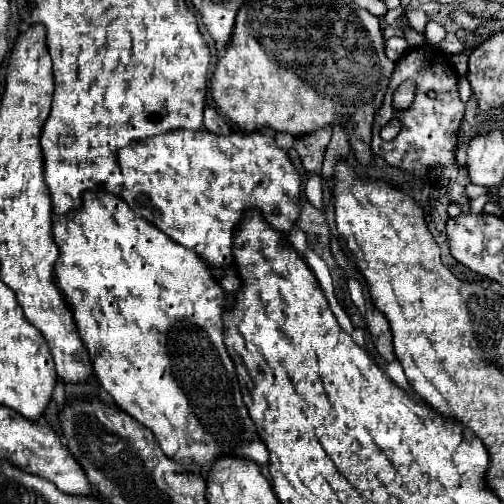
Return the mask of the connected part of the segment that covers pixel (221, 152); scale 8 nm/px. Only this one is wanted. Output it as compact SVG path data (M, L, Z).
M206 106L204 108L204 130L178 130L178 132L164 132L164 134L158 134L158 136L150 136L146 140L136 140L136 142L130 142L126 146L122 146L118 150L118 166L122 170L122 176L124 176L124 186L122 186L122 200L126 200L126 204L130 204L130 208L134 212L138 212L140 216L146 216L146 220L150 220L156 228L160 228L162 232L166 232L166 236L170 236L174 242L182 244L184 248L190 248L194 250L198 256L202 256L210 266L232 266L232 234L234 234L234 228L238 226L238 220L242 218L242 212L248 210L248 208L258 208L262 210L264 214L264 220L268 224L272 224L274 228L278 228L280 232L284 232L288 236L290 228L296 224L298 220L298 214L300 214L300 176L298 172L294 170L288 154L276 146L274 138L272 136L266 136L258 130L254 132L248 132L248 134L230 134L230 136L220 136L224 134L222 132L222 124L228 124L224 122L226 118L214 108L214 106Z

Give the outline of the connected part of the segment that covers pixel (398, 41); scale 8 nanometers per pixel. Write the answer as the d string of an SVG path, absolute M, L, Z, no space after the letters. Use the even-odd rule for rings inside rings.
M394 36L394 38L386 40L386 56L390 60L400 60L408 48L410 46L408 46L408 42L402 36Z

